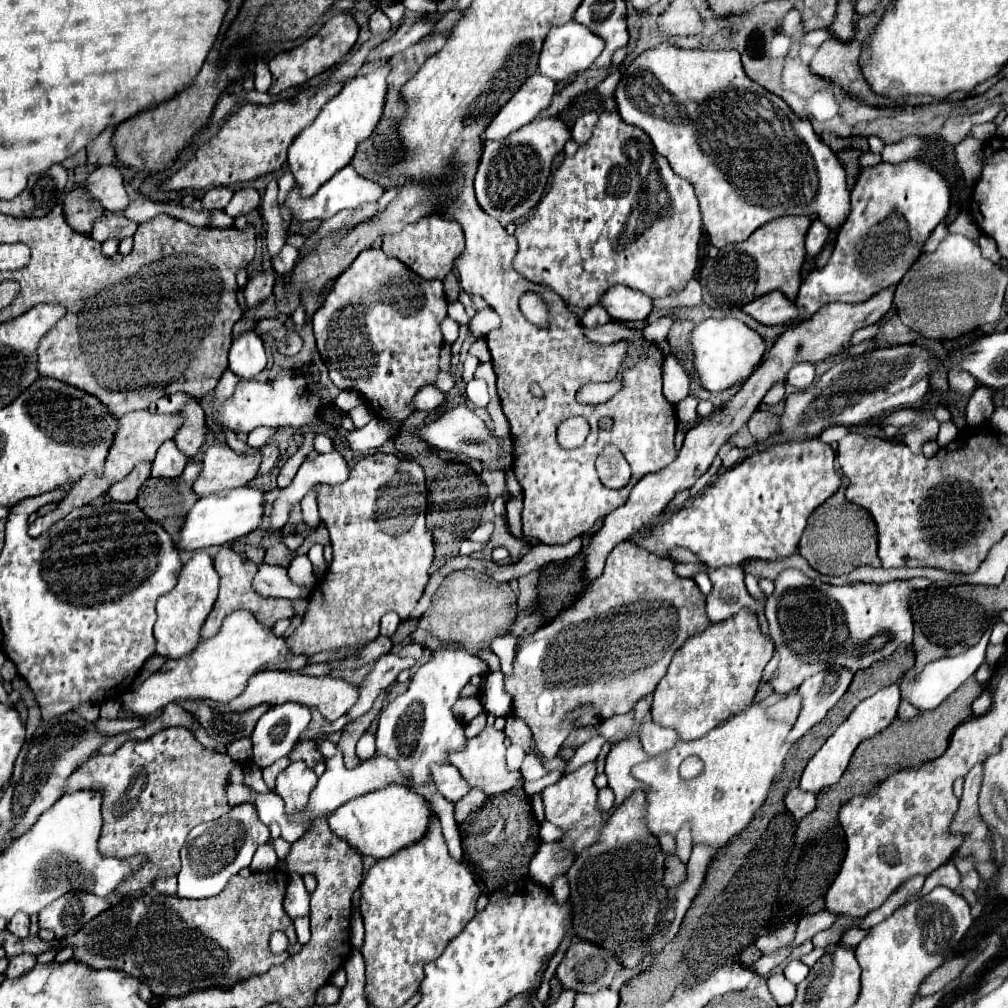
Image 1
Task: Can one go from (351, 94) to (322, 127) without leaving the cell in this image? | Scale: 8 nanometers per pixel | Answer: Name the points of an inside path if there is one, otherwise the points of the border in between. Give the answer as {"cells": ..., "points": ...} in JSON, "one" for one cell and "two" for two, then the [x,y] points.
{"cells":"one","points":[[337,115]]}

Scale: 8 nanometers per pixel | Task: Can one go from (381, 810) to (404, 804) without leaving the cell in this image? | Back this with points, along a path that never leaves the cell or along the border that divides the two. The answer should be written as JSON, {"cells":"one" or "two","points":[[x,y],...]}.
{"cells":"one","points":[[393,807]]}

